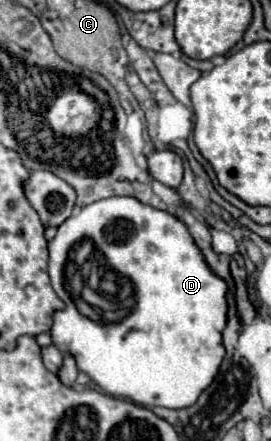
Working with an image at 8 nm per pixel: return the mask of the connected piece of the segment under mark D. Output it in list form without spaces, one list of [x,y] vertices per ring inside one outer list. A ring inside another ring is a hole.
[[[111,196],[111,198],[105,198],[105,200],[93,202],[93,204],[85,206],[85,208],[81,208],[81,210],[77,210],[75,214],[71,214],[71,216],[57,228],[55,238],[49,242],[49,268],[47,268],[47,274],[49,274],[49,278],[51,278],[51,286],[53,286],[55,294],[65,302],[65,308],[55,310],[55,314],[53,314],[51,340],[53,340],[53,344],[57,346],[57,350],[59,350],[63,356],[67,356],[67,354],[73,356],[75,362],[77,362],[79,372],[85,372],[105,394],[115,396],[115,398],[129,398],[131,402],[141,404],[141,406],[147,406],[147,408],[149,408],[149,406],[163,406],[163,408],[179,410],[179,408],[189,408],[189,406],[193,406],[193,404],[197,402],[199,394],[213,382],[215,374],[219,372],[221,360],[223,360],[223,356],[225,356],[225,348],[223,348],[223,342],[221,342],[221,332],[223,332],[223,326],[225,326],[225,310],[227,310],[225,292],[227,292],[227,284],[225,284],[219,276],[215,276],[215,274],[211,272],[211,268],[205,264],[203,254],[201,254],[199,248],[195,246],[195,242],[193,242],[187,226],[185,226],[181,220],[177,220],[177,218],[173,218],[171,214],[161,212],[161,210],[157,210],[157,208],[149,208],[147,204],[141,204],[139,200],[133,200],[133,198],[129,198],[129,196],[125,196],[125,198],[121,198],[121,196]],[[83,238],[89,238],[89,240],[97,246],[97,250],[103,252],[107,264],[109,264],[117,274],[123,274],[125,278],[129,278],[131,284],[133,284],[135,302],[133,302],[133,308],[131,308],[125,316],[121,316],[121,320],[115,320],[115,322],[95,322],[95,320],[83,316],[83,314],[77,310],[77,306],[73,304],[71,296],[67,294],[67,290],[65,290],[65,272],[63,272],[63,270],[65,270],[67,254],[69,254],[69,250],[71,250],[77,242],[81,242]]]

